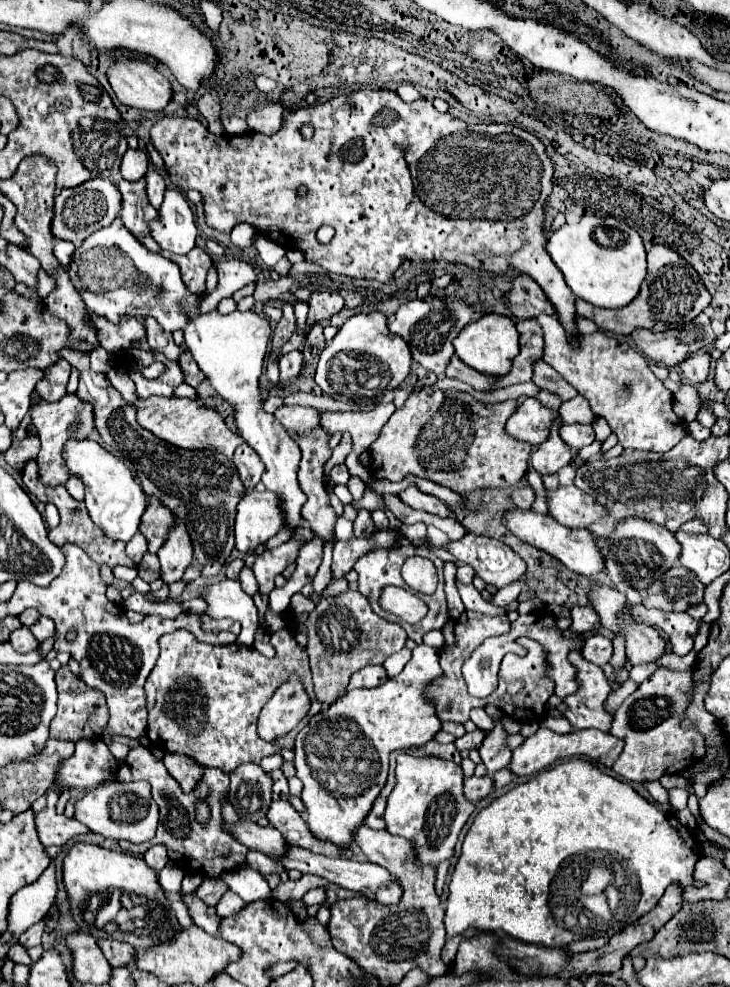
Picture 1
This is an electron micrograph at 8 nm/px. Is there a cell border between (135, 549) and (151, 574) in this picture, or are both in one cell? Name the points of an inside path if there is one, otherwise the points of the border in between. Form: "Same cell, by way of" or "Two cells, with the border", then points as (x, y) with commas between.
Two cells, with the border (137, 565), (139, 564), (139, 561), (143, 558), (143, 555), (147, 552)

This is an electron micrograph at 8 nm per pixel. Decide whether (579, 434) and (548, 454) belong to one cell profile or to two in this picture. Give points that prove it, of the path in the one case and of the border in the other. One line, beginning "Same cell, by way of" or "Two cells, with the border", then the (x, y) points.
Two cells, with the border (562, 425), (560, 428), (561, 439), (565, 441), (565, 443), (572, 449), (572, 454), (575, 455)

